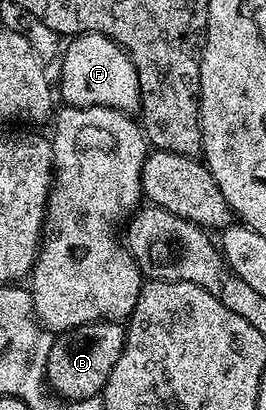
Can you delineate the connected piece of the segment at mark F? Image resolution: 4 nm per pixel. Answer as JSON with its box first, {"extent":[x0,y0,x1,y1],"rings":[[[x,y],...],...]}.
{"extent":[62,32,140,114],"rings":[[[83,32],[71,39],[62,56],[62,101],[71,108],[91,108],[99,104],[105,108],[119,108],[134,114],[139,111],[140,82],[132,58],[112,38],[99,32]]]}

